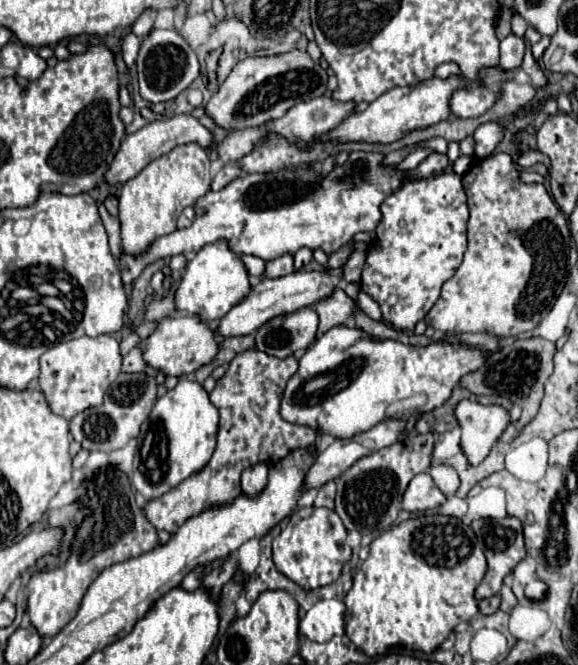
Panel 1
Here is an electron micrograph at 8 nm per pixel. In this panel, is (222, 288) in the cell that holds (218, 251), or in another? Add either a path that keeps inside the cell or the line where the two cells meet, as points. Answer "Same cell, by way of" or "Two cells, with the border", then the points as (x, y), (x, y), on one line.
Same cell, by way of (213, 270)

